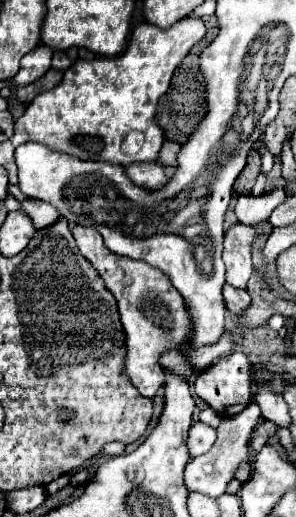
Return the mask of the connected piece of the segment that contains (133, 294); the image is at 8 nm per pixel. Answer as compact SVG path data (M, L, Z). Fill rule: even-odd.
M76 226L72 234L78 244L80 254L94 268L98 268L98 274L102 276L106 288L114 294L118 302L118 310L122 316L124 332L126 332L126 344L128 344L126 372L132 372L132 376L146 376L146 380L136 378L132 380L132 384L138 388L142 396L154 398L158 388L164 386L164 368L158 362L160 356L170 348L182 352L190 342L188 334L192 332L192 320L188 318L190 314L186 310L184 298L180 296L180 292L176 292L170 278L164 276L164 272L160 272L158 268L146 262L134 262L130 258L108 252L98 230Z

